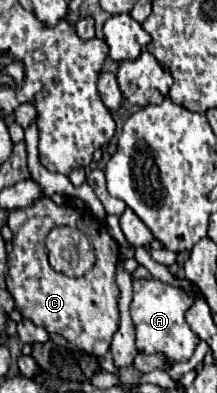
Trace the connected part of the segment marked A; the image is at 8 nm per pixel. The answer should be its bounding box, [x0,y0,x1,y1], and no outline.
[131,279,199,361]

